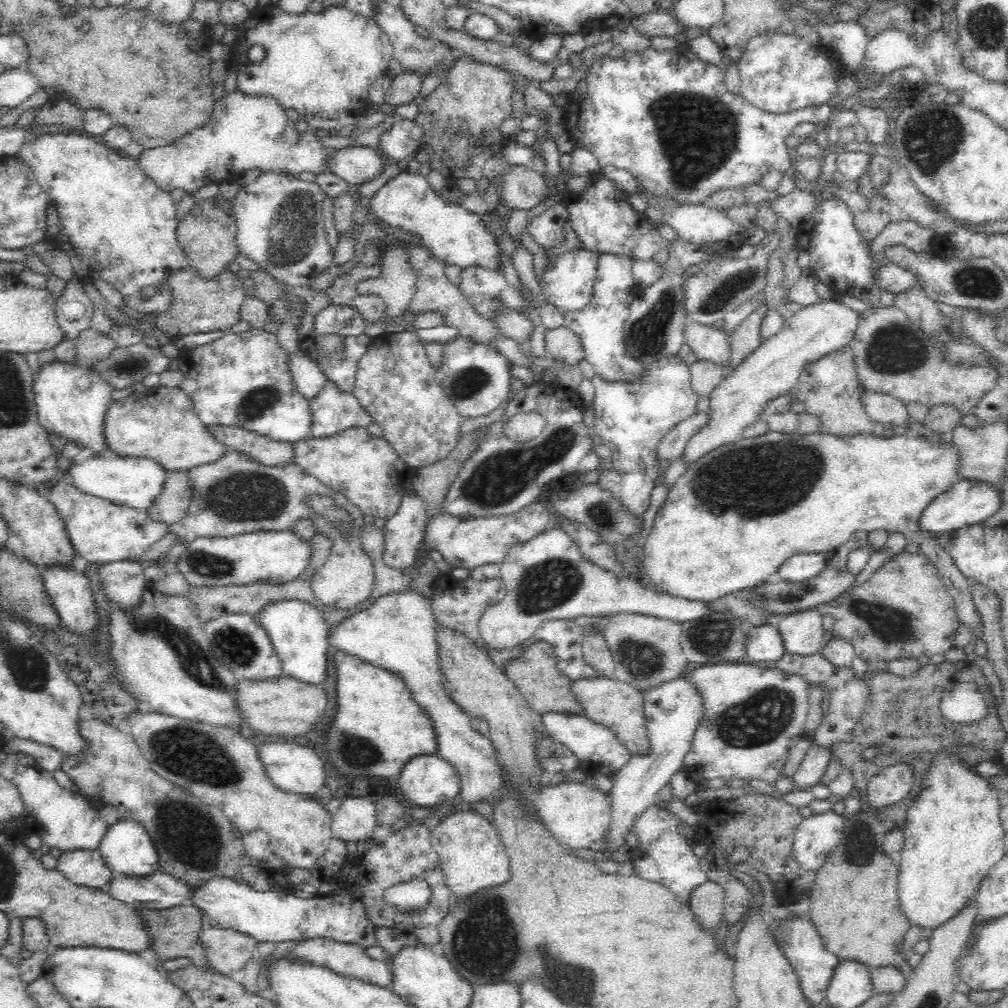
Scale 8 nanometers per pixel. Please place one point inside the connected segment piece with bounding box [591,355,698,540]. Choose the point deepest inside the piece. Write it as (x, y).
(634, 417)

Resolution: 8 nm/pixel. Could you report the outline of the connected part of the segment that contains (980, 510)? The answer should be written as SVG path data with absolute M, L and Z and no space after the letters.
M959 479L946 492L939 494L930 502L922 512L920 527L925 534L935 537L944 531L956 531L962 527L980 523L1000 510L1002 498L1001 490L992 483Z

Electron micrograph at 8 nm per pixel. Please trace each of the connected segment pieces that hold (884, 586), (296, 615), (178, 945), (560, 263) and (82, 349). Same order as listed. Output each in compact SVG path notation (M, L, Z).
M906 550L895 554L873 572L872 576L858 586L851 587L826 604L816 606L822 615L835 619L832 634L837 638L846 638L852 645L855 655L863 660L888 662L894 659L915 659L920 654L944 655L955 647L956 630L961 620L958 617L952 598L942 582L937 568L922 553L911 554Z
M278 600L264 606L265 612L257 620L264 625L272 640L283 675L309 684L326 682L328 670L328 648L330 648L332 626L325 622L324 614L306 601Z
M185 903L166 910L158 909L138 909L146 922L146 929L154 935L152 950L159 961L176 957L188 958L192 960L202 960L206 957L206 949L200 941L200 934L204 930L205 914L200 907L194 904Z
M580 245L547 257L544 274L537 280L544 302L553 304L563 313L576 312L588 306L595 289L598 255L598 251L588 250Z
M91 326L78 333L78 336L73 340L73 344L78 349L80 362L103 360L116 346L114 339L96 332L96 329Z

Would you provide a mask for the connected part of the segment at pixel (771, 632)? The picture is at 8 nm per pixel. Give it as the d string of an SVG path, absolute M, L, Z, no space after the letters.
M768 624L753 626L746 634L744 649L746 662L759 665L773 665L786 653L778 628Z

